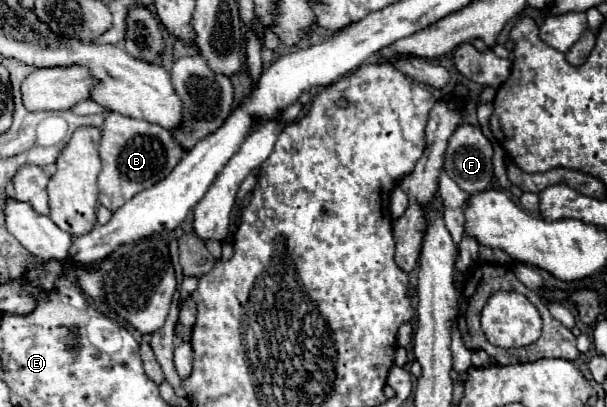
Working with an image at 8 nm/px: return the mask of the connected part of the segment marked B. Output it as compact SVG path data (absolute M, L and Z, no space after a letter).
M110 112L102 126L102 140L100 140L100 158L102 158L102 172L98 176L98 200L108 210L118 210L124 202L132 196L142 192L144 188L154 186L162 178L166 178L174 166L180 162L184 150L176 144L172 132L158 124L150 124L146 120L136 120L122 116L118 112Z

